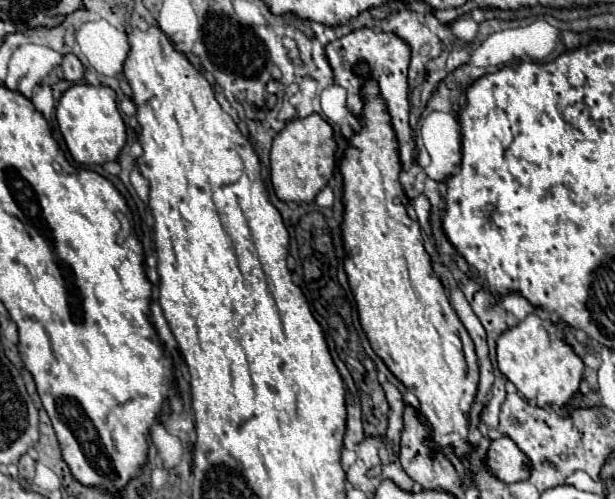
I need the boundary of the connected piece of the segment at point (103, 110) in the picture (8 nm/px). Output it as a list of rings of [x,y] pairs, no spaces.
[[[70,86],[56,106],[56,120],[64,142],[78,164],[92,166],[118,160],[118,154],[126,144],[126,126],[116,108],[116,92],[108,86]]]

